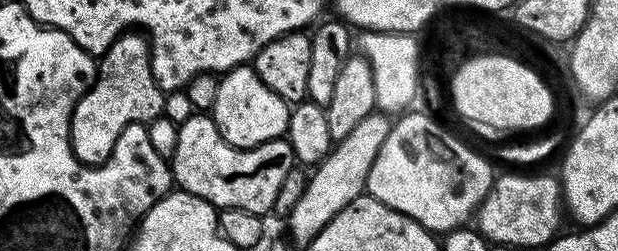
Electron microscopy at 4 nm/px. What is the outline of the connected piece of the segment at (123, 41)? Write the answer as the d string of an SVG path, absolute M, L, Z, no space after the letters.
M123 33L105 47L104 53L97 63L97 78L74 105L70 117L70 146L84 166L103 166L124 128L149 124L166 108L166 94L156 84L150 67L150 47L141 33Z

